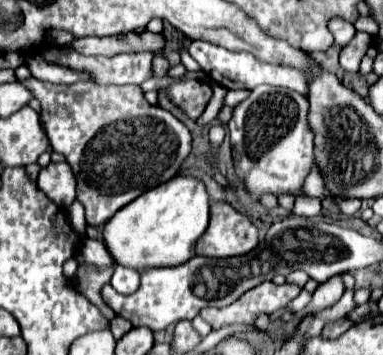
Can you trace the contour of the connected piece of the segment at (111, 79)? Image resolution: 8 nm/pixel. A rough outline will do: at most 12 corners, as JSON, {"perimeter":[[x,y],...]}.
{"perimeter":[[151,51],[117,57],[65,53],[57,65],[89,71],[97,85],[139,85]]}

